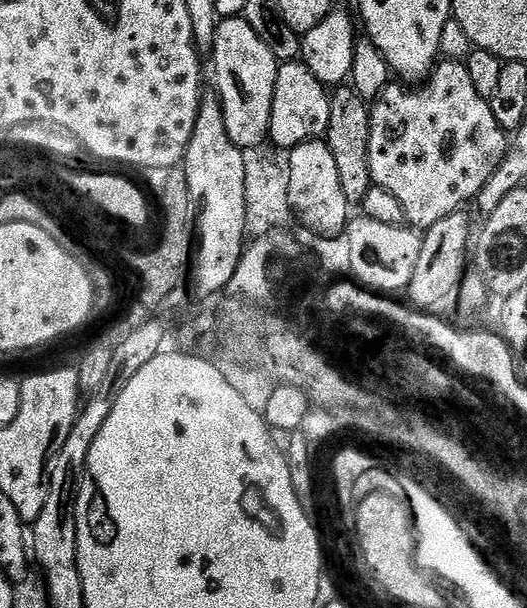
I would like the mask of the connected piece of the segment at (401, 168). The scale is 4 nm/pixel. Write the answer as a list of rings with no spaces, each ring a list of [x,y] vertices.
[[[438,60],[423,83],[410,88],[413,89],[410,93],[405,93],[404,88],[404,84],[390,83],[372,102],[367,159],[373,184],[383,187],[383,191],[391,191],[399,199],[405,220],[414,230],[426,231],[457,210],[464,210],[468,201],[470,204],[477,198],[499,167],[509,137],[495,123],[489,99],[475,91],[475,83],[471,83],[471,75],[467,75],[467,67],[461,61]]]

